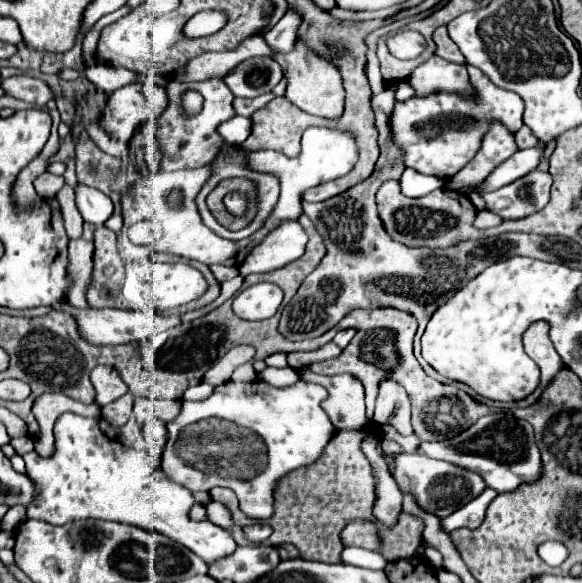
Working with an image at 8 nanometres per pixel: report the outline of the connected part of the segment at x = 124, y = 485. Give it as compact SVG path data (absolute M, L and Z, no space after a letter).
M63 414L55 422L55 454L51 458L41 458L37 456L37 452L23 454L23 460L27 464L27 476L33 480L37 488L37 496L33 498L33 504L27 506L27 518L45 520L49 524L67 524L67 522L85 520L85 518L113 520L121 524L133 524L151 532L161 532L171 540L183 544L197 556L201 556L207 564L213 564L225 556L231 556L237 544L229 530L219 528L217 524L211 524L211 522L189 520L187 512L195 504L195 500L187 488L173 484L173 480L169 480L165 472L161 472L163 444L165 444L163 420L151 420L149 424L145 424L143 450L137 450L133 446L127 446L121 438L121 430L111 426L103 416L83 418L77 414Z

